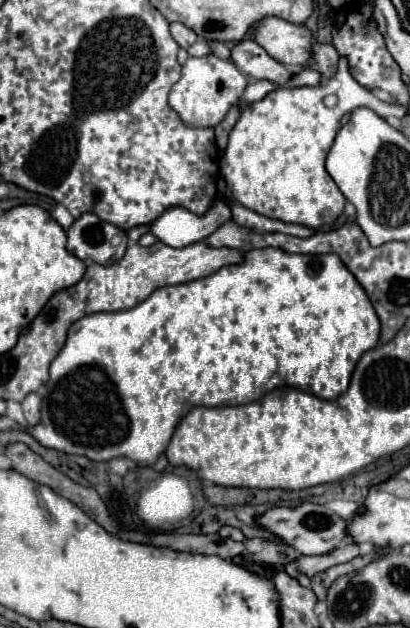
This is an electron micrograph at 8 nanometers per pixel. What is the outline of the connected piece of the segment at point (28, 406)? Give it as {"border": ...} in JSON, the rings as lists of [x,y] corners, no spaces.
{"border":[[[35,392],[27,394],[23,400],[23,412],[29,426],[35,426],[39,422],[39,408],[41,408],[41,396]]]}

